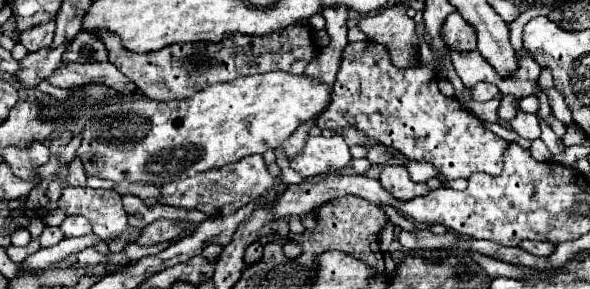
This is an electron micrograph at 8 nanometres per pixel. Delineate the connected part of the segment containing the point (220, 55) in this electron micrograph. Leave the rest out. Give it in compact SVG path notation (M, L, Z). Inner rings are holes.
M294 25L286 27L280 33L270 35L236 35L232 39L224 39L218 43L198 41L198 43L174 43L160 51L150 53L132 53L126 51L120 39L108 31L96 31L102 43L108 49L110 63L116 65L148 99L168 101L168 99L186 99L200 89L210 87L218 81L232 81L240 75L268 73L268 71L290 71L302 73L304 67L318 55L318 47L314 45L310 27Z

